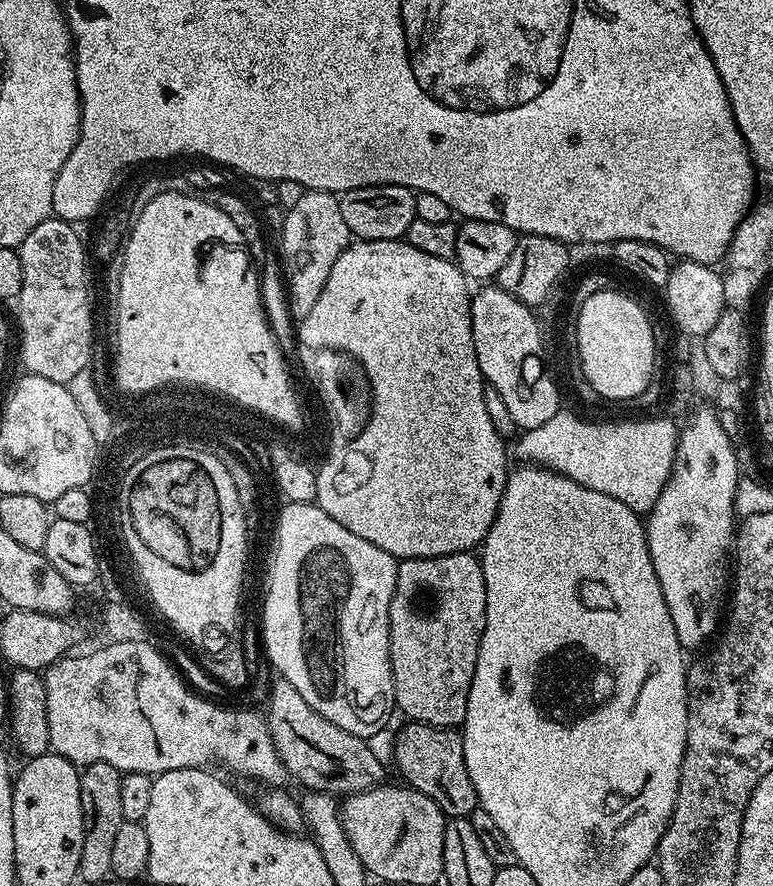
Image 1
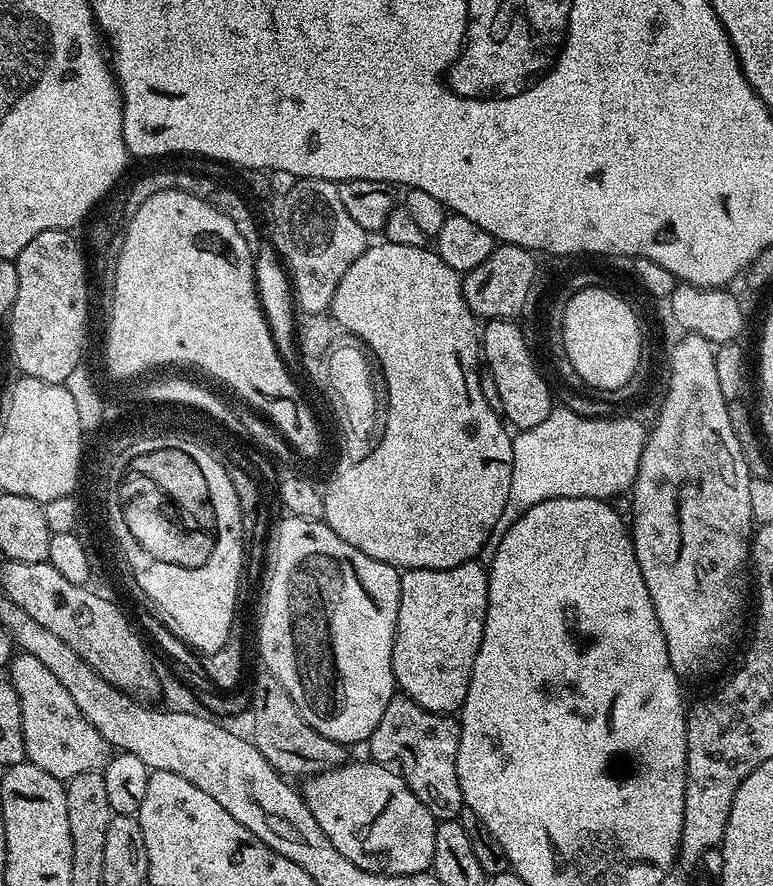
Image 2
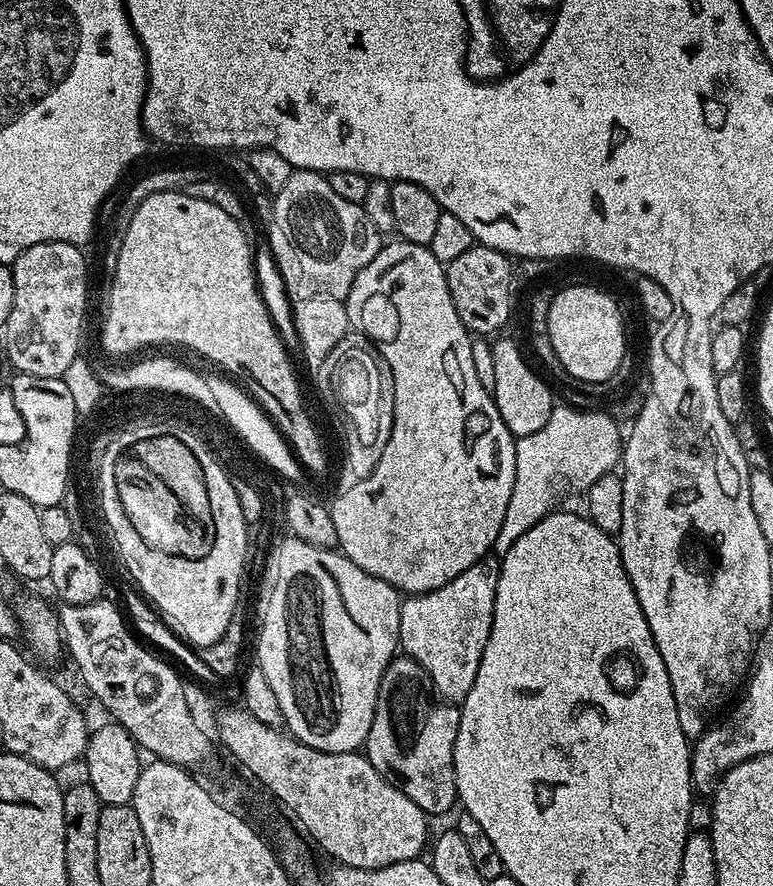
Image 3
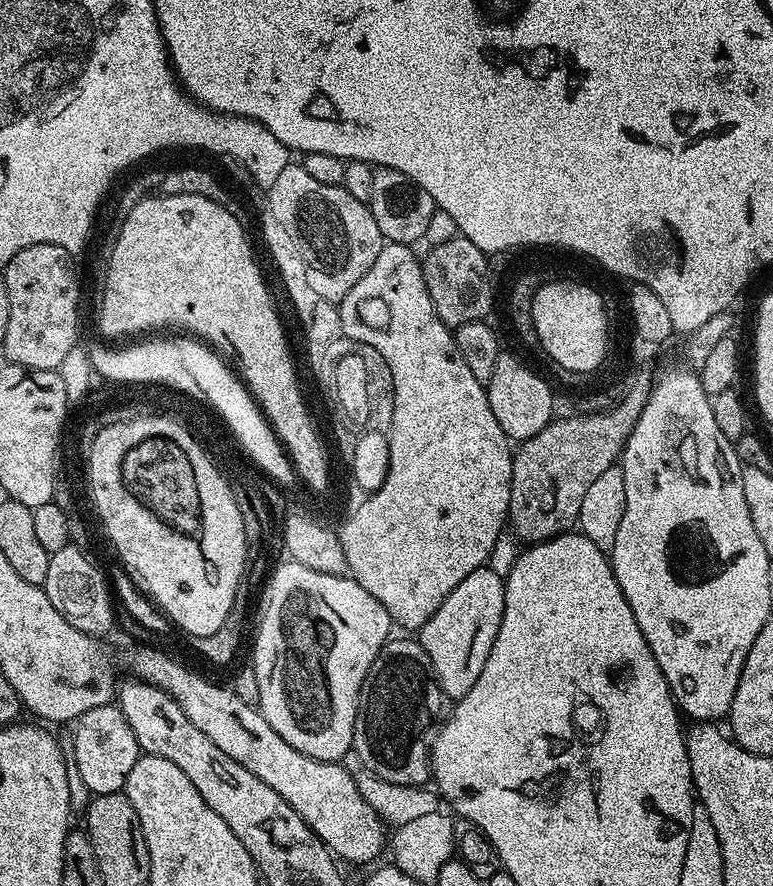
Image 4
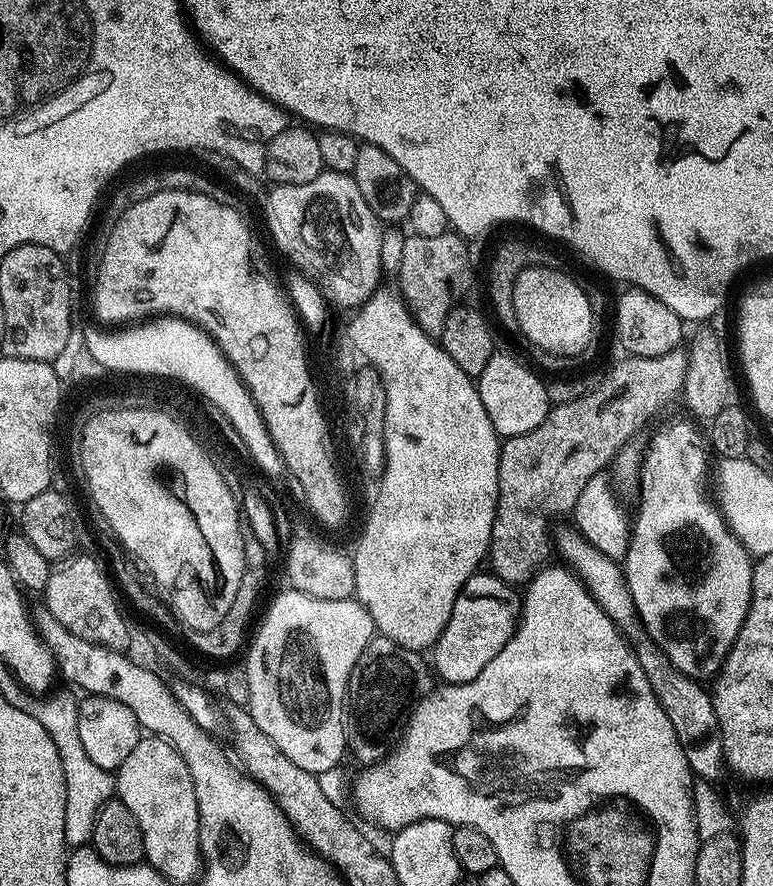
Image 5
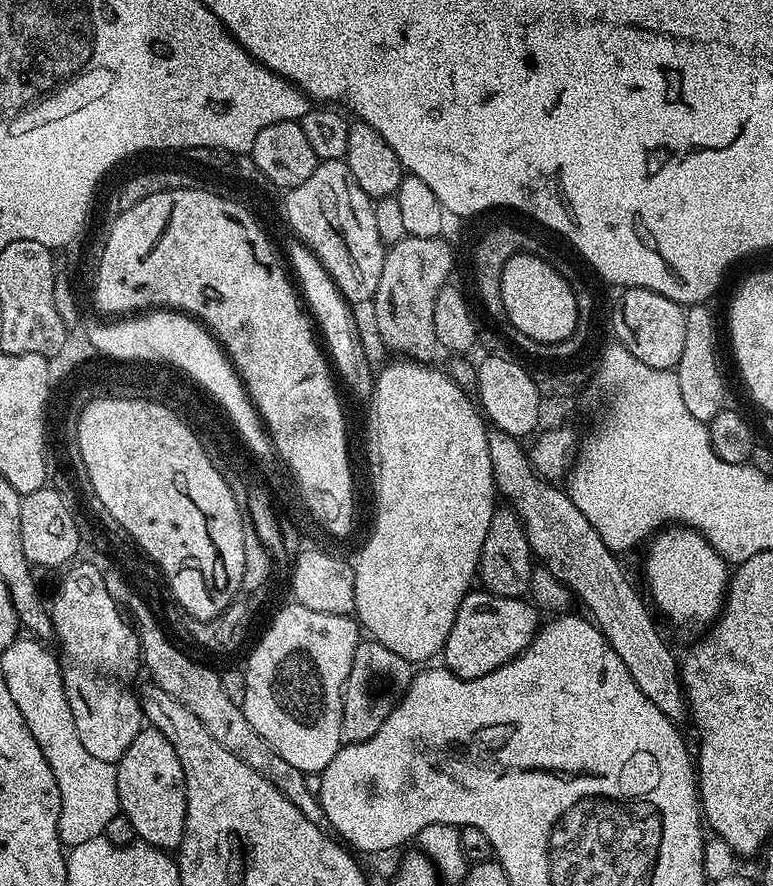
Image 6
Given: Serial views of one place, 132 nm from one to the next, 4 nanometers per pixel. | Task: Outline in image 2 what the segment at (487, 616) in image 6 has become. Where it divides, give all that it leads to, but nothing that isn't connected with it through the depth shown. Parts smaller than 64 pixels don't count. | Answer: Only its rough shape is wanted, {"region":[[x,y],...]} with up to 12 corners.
{"region":[[488,570],[400,573],[397,689],[459,713],[482,646]]}

